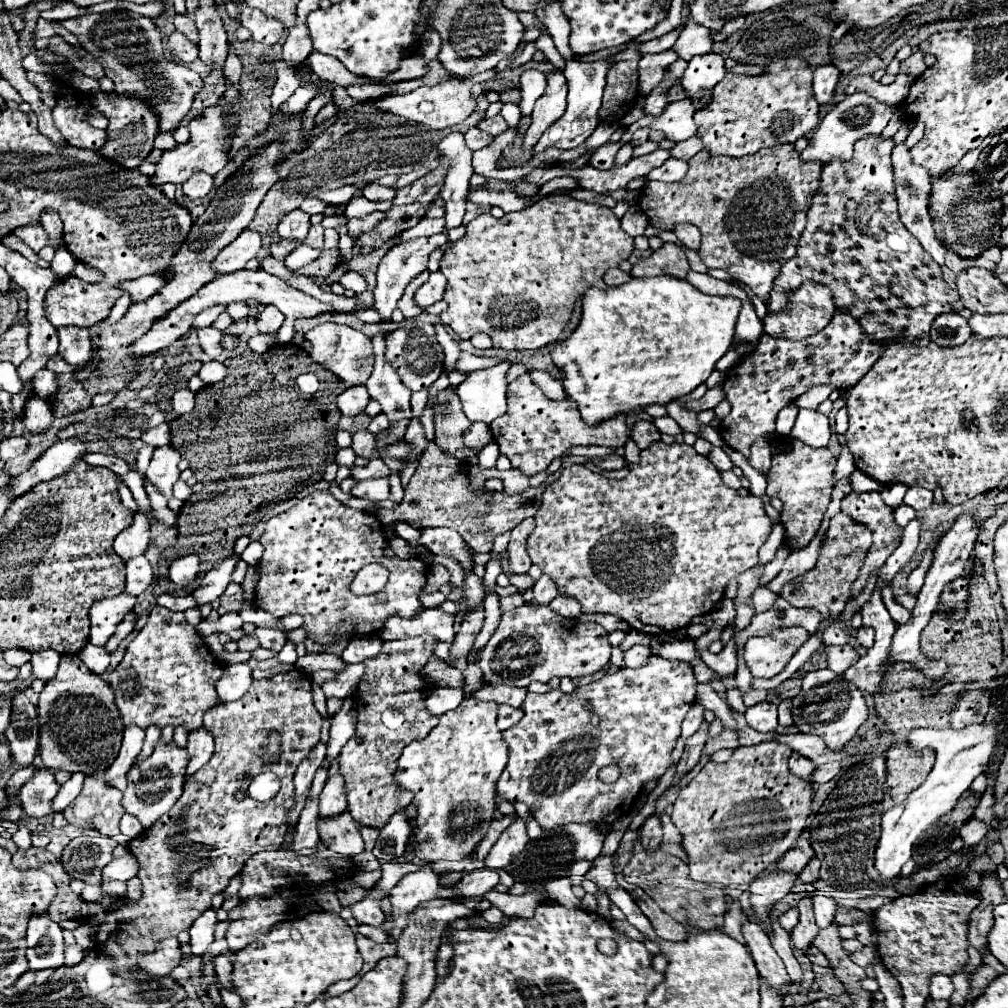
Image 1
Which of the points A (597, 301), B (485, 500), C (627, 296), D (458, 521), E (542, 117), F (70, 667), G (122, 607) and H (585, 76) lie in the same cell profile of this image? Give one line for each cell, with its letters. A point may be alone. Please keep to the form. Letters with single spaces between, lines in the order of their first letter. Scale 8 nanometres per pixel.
A C
B D
E
F
G
H

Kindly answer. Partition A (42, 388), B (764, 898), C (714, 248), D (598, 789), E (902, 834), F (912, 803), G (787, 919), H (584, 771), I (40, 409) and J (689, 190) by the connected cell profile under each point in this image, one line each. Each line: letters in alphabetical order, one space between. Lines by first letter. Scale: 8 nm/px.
A
B
C J
D H
E F
G
I

